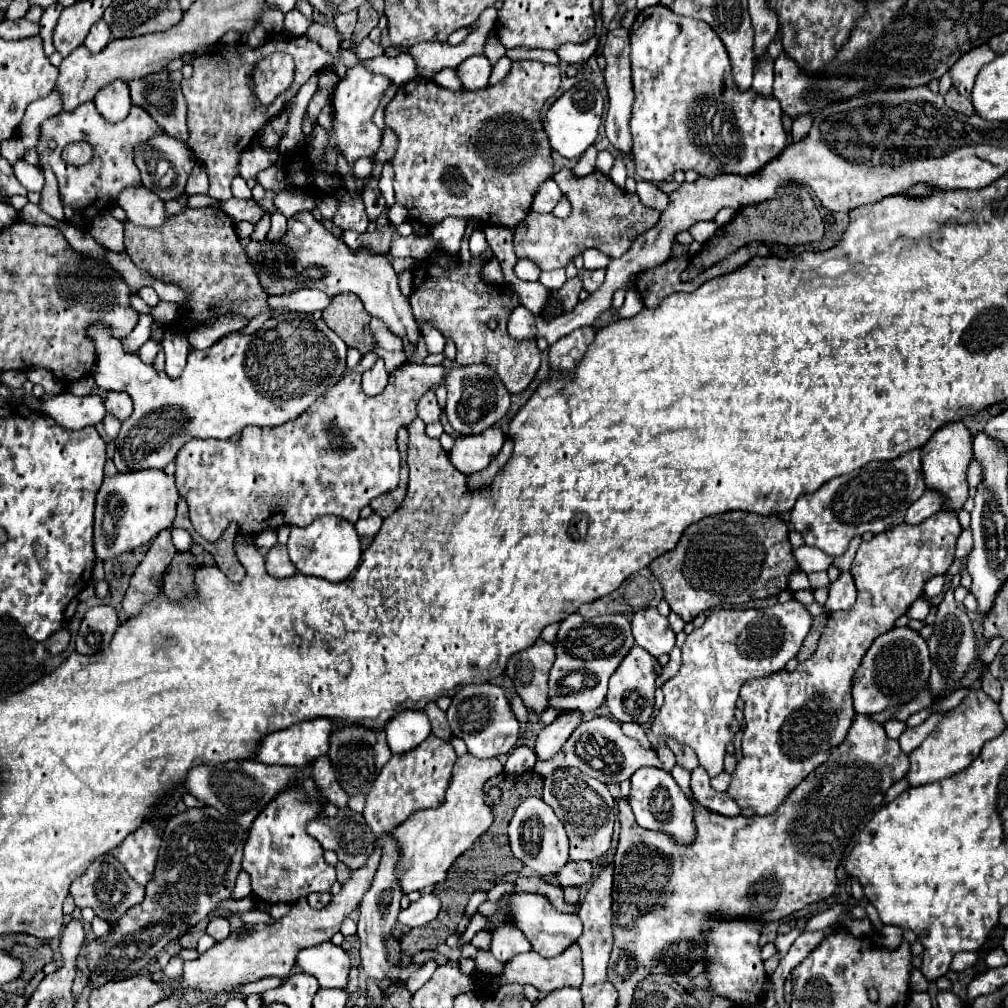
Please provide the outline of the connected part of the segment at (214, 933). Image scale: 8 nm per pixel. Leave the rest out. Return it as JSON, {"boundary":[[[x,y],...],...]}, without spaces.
{"boundary":[[[214,919],[206,933],[212,936],[217,942],[224,940],[230,935],[230,923],[226,919]]]}

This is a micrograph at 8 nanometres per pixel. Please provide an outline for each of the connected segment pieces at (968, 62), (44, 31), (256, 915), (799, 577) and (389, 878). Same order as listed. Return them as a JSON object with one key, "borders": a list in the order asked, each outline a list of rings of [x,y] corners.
{"borders":[[[[984,45],[984,47],[976,47],[972,49],[968,55],[962,55],[954,67],[950,69],[950,77],[952,77],[952,85],[960,91],[960,95],[970,97],[972,93],[972,85],[974,85],[974,77],[978,75],[978,71],[990,63],[996,57],[996,53]]],[[[54,3],[52,7],[44,9],[44,15],[40,19],[40,37],[44,39],[44,53],[50,57],[54,53],[54,45],[52,45],[52,29],[58,21],[62,13],[62,5],[60,3]]],[[[252,909],[250,911],[245,912],[237,912],[236,913],[239,918],[243,921],[243,923],[246,925],[254,925],[258,923],[273,923],[274,919],[271,918],[271,916],[262,910],[259,909]]],[[[804,571],[792,573],[792,577],[790,577],[790,591],[798,591],[798,589],[810,589],[810,591],[814,591],[814,587],[810,585],[810,581],[808,581],[808,577],[806,577]]],[[[384,833],[382,837],[378,837],[378,843],[384,847],[384,857],[380,861],[380,867],[374,875],[374,883],[370,887],[370,891],[364,895],[360,907],[358,907],[358,939],[360,939],[360,959],[362,959],[362,969],[366,971],[368,977],[372,979],[390,979],[392,983],[400,983],[408,979],[406,967],[400,965],[402,959],[402,949],[400,949],[400,941],[396,939],[394,925],[400,913],[400,899],[402,899],[402,891],[400,891],[400,883],[396,879],[396,843],[392,841],[390,833]]]]}

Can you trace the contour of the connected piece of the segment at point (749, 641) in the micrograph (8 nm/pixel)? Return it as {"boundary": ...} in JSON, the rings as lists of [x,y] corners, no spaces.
{"boundary":[[[796,599],[778,603],[764,611],[712,611],[704,625],[686,637],[682,645],[680,671],[662,685],[664,705],[654,717],[652,733],[660,737],[674,737],[680,743],[690,745],[708,775],[720,775],[724,771],[726,745],[732,743],[734,737],[728,725],[734,719],[740,687],[748,679],[766,677],[784,669],[786,663],[800,651],[810,627],[812,617]]]}

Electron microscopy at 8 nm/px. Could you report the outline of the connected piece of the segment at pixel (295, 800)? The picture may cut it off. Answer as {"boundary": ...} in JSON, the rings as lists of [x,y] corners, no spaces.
{"boundary":[[[290,789],[280,793],[252,823],[244,843],[242,869],[250,875],[252,893],[264,903],[296,903],[314,891],[330,891],[336,881],[336,869],[322,857],[324,849],[306,833],[306,825],[320,817],[320,803],[308,801],[302,791]]]}

